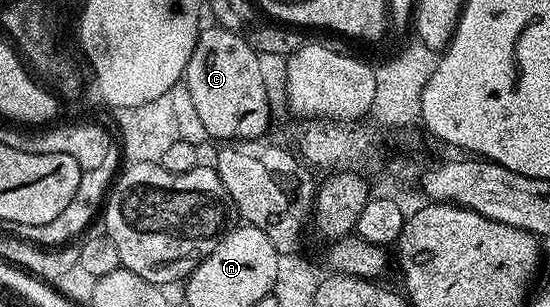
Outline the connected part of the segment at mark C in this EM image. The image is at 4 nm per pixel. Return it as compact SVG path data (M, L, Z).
M217 24L201 29L196 36L194 52L190 52L190 60L184 69L183 80L189 85L191 101L195 105L199 119L206 128L209 139L220 138L221 143L241 142L251 138L263 139L272 122L272 106L268 103L268 82L264 79L264 70L260 67L262 61L243 33L227 30Z

